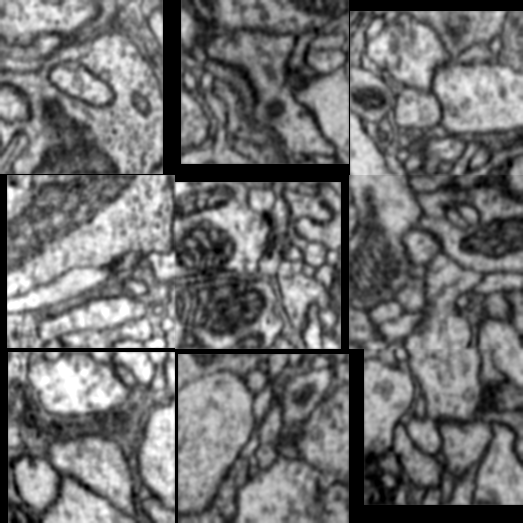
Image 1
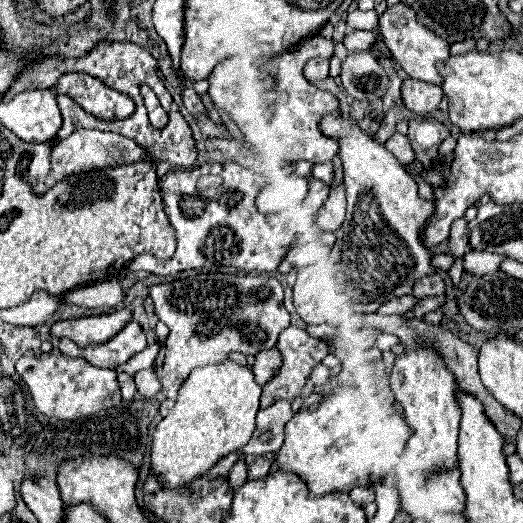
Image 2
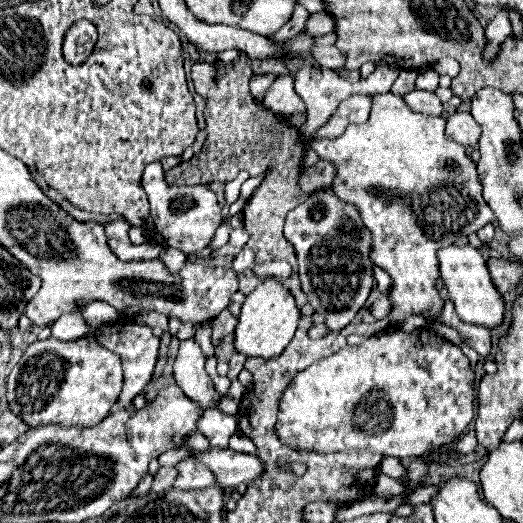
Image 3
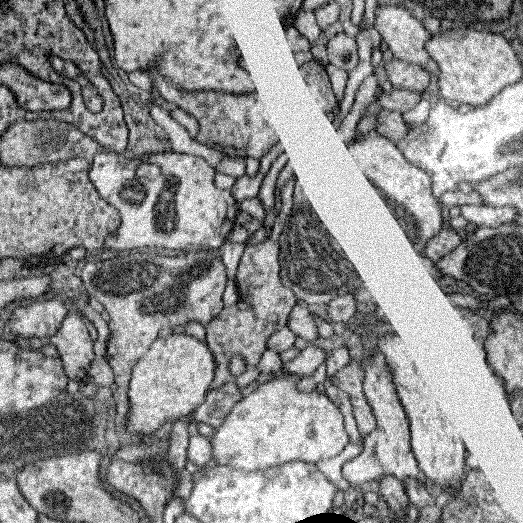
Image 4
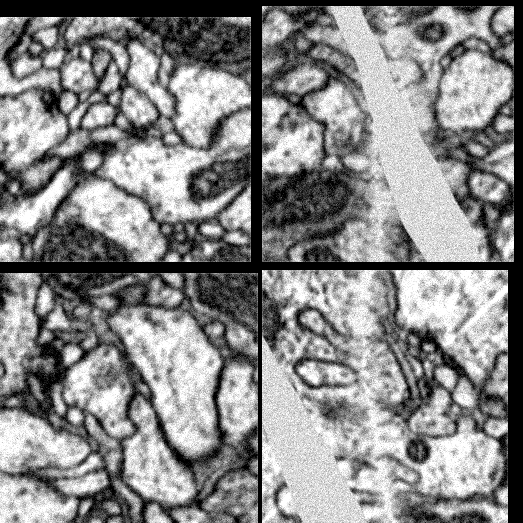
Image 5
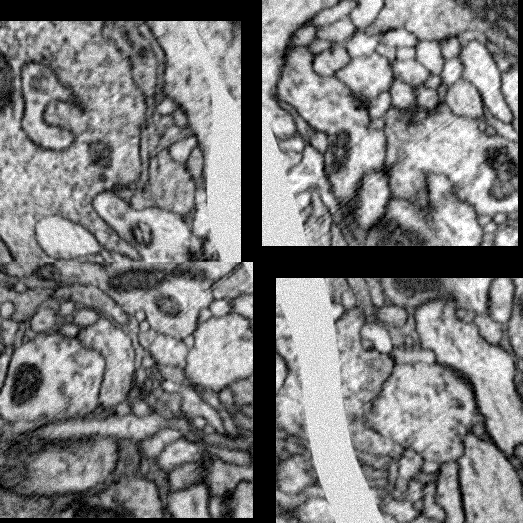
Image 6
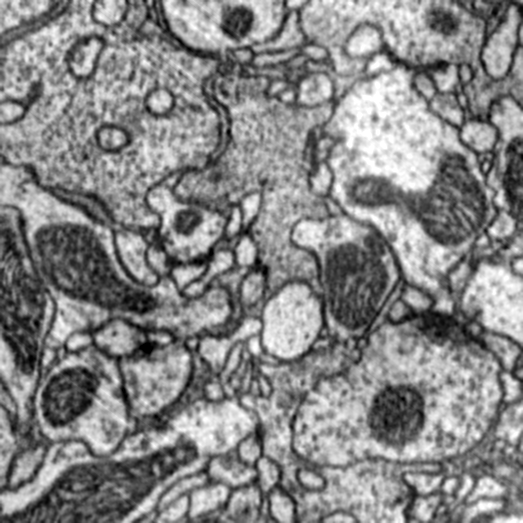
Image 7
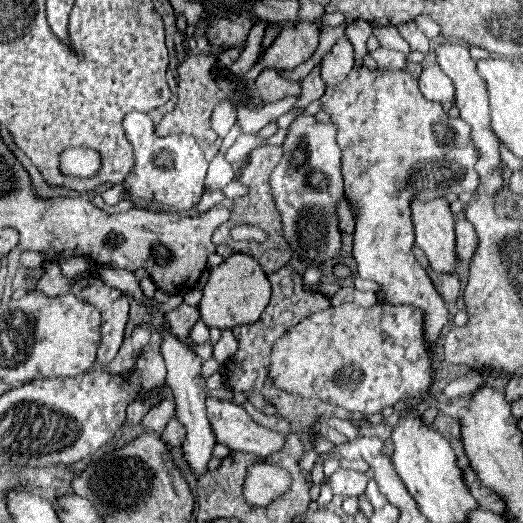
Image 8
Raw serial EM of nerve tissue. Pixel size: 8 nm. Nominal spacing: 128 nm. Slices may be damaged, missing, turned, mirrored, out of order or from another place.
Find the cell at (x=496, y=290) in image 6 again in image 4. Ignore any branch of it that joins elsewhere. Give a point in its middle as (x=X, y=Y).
(x=448, y=240)

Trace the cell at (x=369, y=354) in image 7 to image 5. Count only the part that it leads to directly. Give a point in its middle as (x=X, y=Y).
(x=98, y=384)

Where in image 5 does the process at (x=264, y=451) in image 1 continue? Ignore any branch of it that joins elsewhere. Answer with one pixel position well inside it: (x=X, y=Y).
(x=486, y=187)

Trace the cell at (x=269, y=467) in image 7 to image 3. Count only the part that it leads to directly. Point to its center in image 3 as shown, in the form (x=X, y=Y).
(x=239, y=442)

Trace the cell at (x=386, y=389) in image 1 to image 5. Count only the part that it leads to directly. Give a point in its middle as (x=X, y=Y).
(x=15, y=442)

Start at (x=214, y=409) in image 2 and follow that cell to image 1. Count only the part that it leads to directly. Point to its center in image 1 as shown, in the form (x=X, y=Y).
(x=185, y=450)

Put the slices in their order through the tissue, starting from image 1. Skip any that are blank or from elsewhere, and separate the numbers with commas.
1, 2, 4, 5, 6, 8, 3, 7

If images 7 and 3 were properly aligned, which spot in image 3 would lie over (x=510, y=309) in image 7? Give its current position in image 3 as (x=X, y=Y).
(x=490, y=306)

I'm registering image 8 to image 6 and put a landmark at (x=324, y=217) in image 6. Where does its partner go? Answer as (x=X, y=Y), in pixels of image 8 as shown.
(x=281, y=198)

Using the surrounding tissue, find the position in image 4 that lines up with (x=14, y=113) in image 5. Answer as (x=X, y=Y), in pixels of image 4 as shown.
(x=252, y=109)

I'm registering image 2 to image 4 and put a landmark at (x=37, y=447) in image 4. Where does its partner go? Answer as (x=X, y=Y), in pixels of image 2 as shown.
(x=87, y=460)

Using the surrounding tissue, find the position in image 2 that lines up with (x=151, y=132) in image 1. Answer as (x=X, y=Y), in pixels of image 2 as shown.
(x=166, y=140)

